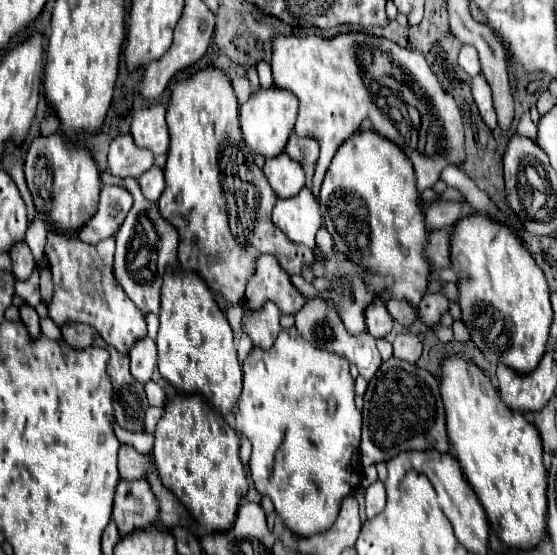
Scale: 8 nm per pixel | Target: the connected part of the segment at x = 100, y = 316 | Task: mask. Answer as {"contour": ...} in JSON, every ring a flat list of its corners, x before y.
{"contour":[[47,232,45,256,49,258,54,284,51,302,47,305,48,315,55,324,65,322,89,324,99,332,99,336,109,346,113,346,121,354,127,354,137,340,147,336,147,326,143,314,139,314,137,306,127,298,127,294,115,280,113,254,115,254,115,238,107,238,91,246,75,236]]}

